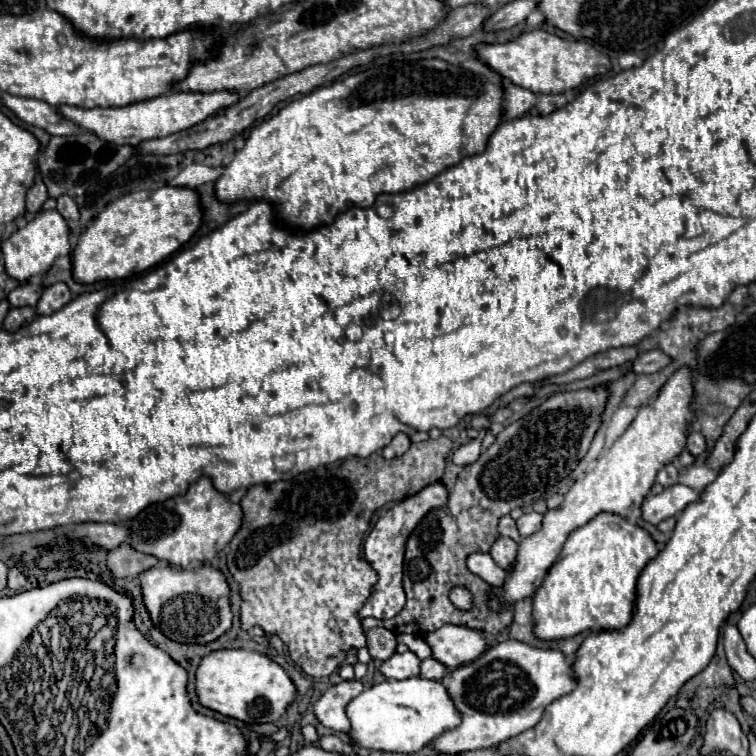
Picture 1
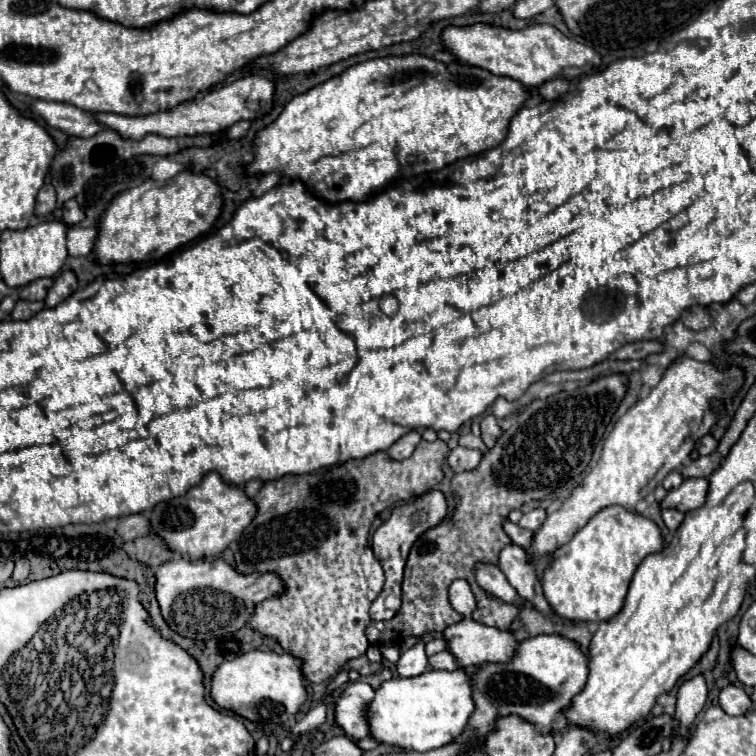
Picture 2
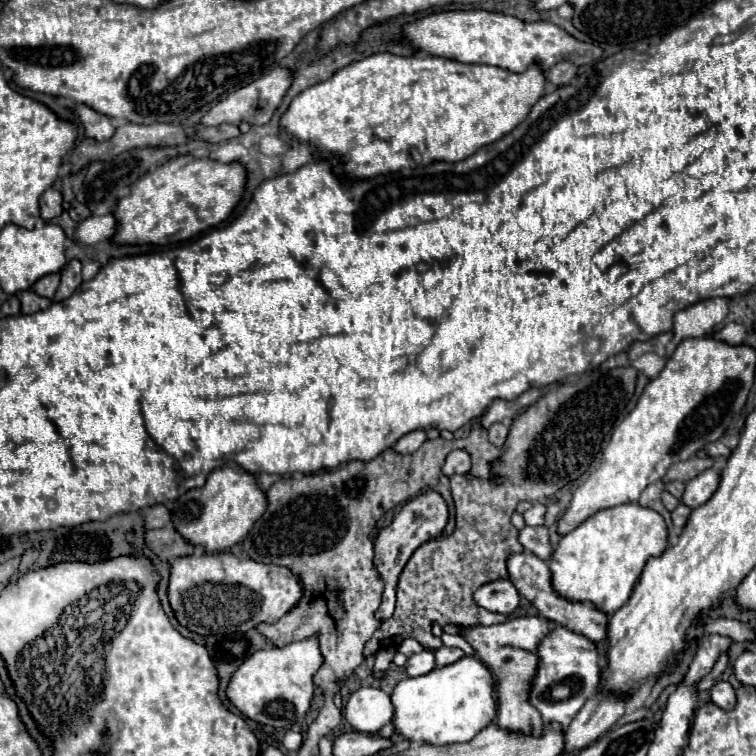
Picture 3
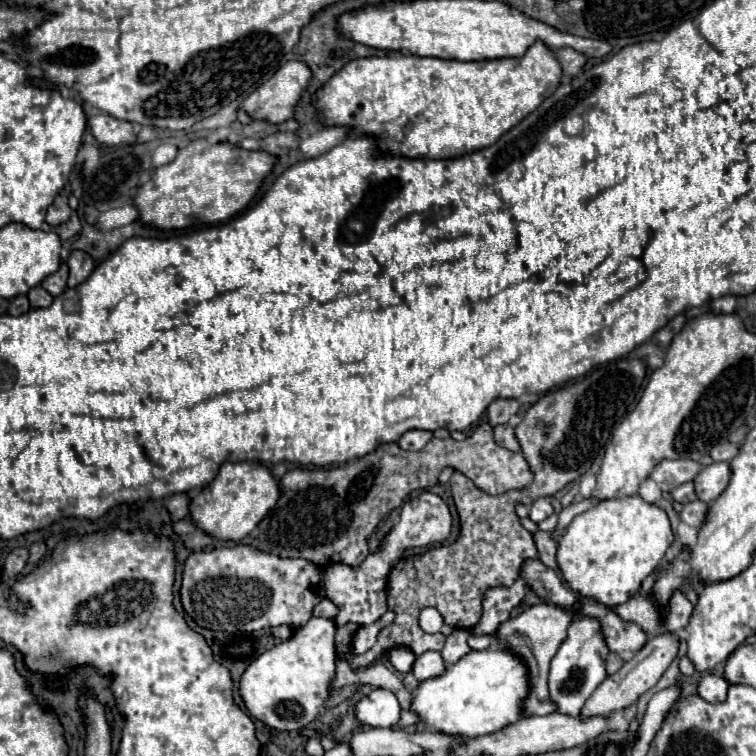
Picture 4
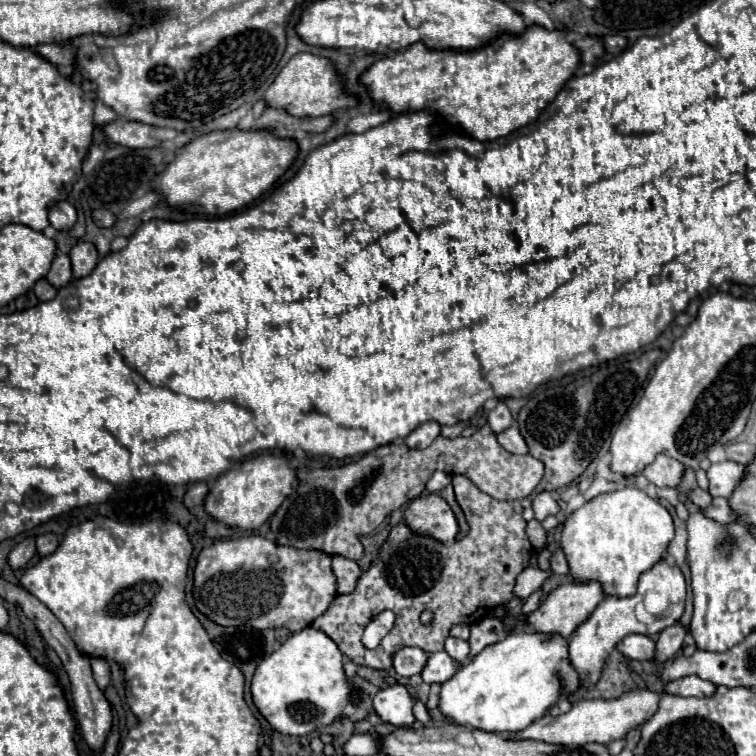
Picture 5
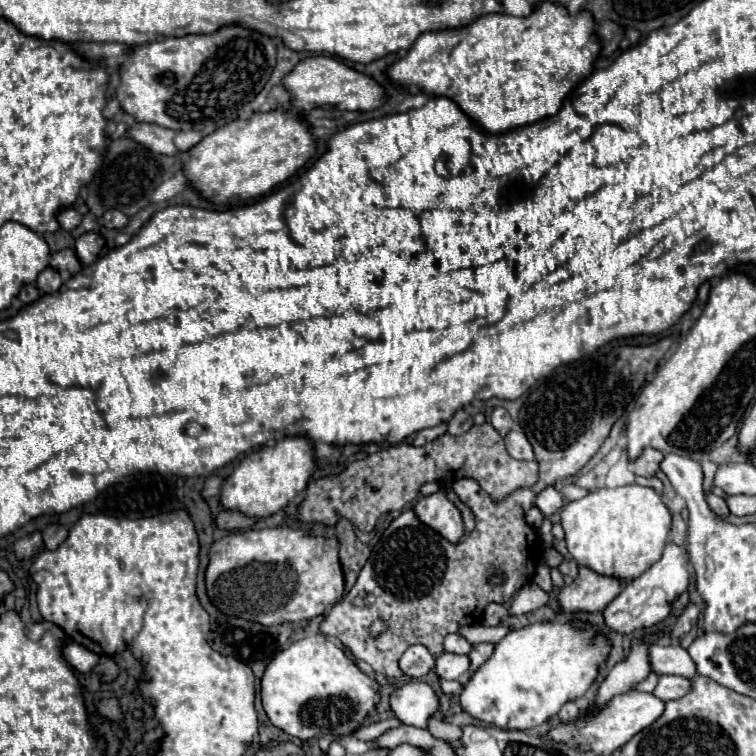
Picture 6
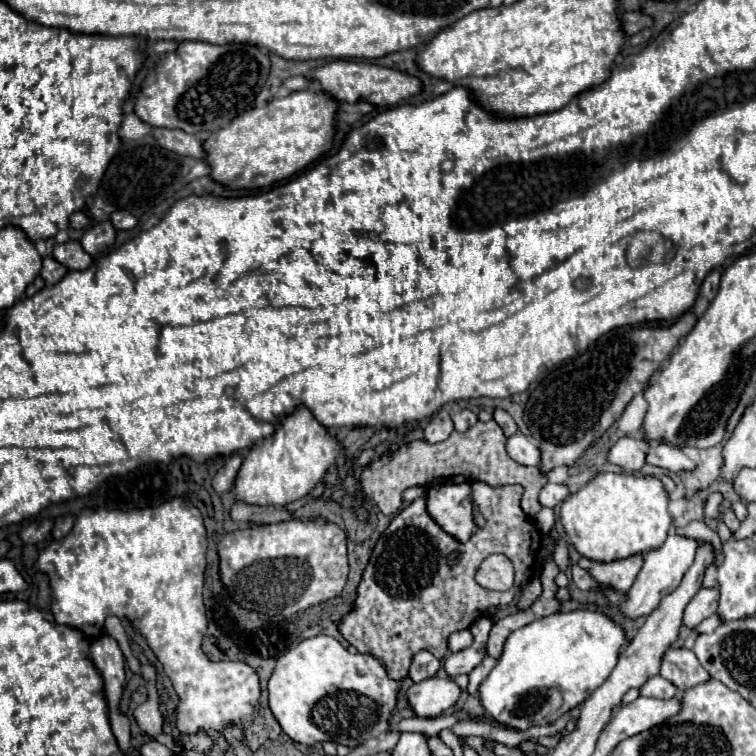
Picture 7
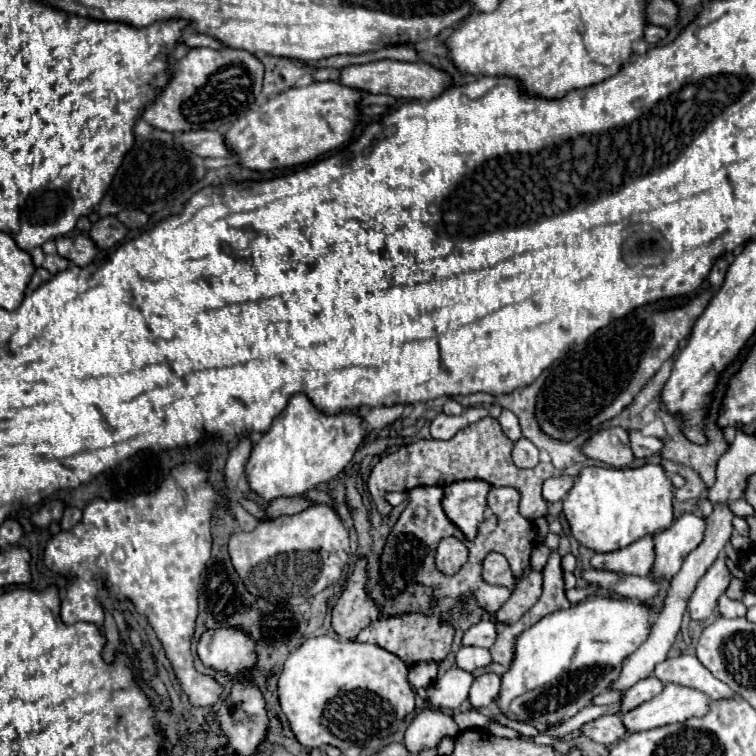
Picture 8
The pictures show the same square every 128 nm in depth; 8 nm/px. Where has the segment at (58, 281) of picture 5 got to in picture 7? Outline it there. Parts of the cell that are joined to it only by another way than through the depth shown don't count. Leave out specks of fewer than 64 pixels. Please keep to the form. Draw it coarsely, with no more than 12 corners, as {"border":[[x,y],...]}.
{"border":[[80,242],[54,246],[54,260],[70,270],[86,270],[92,258]]}

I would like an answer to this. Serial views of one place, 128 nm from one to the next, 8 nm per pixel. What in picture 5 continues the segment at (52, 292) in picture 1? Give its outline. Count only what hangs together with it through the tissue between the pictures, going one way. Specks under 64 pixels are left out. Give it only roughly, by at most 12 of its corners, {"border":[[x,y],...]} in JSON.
{"border":[[78,242],[70,250],[74,278],[84,278],[98,262],[92,242]]}

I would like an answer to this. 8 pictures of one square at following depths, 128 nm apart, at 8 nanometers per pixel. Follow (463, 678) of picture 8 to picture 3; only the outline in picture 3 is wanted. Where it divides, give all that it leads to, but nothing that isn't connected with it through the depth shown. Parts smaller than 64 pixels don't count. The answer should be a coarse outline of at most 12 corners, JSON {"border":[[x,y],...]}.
{"border":[[380,688],[350,694],[344,716],[356,732],[372,734],[392,720]]}

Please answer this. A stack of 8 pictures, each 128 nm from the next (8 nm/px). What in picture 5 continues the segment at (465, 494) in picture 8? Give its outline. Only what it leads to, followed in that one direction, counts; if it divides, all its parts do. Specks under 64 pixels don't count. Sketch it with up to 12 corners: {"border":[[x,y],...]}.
{"border":[[438,494],[414,498],[404,512],[412,532],[438,542],[458,534],[454,512]]}

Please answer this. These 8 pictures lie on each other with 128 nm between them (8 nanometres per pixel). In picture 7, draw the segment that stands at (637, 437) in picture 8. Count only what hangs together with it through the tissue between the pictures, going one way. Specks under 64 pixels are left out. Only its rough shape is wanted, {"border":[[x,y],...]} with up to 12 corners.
{"border":[[652,444],[646,460],[674,474],[696,470],[678,448]]}

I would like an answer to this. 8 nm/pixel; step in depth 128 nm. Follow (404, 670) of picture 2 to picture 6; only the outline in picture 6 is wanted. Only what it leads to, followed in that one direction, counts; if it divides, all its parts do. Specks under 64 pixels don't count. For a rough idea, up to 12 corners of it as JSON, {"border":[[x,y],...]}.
{"border":[[442,652],[434,672],[442,680],[460,680],[468,672],[468,656]]}

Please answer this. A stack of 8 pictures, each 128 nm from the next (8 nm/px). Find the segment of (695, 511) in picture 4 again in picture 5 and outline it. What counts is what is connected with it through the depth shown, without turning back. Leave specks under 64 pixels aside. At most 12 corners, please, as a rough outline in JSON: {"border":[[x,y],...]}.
{"border":[[726,498],[700,508],[706,518],[726,524],[736,520]]}

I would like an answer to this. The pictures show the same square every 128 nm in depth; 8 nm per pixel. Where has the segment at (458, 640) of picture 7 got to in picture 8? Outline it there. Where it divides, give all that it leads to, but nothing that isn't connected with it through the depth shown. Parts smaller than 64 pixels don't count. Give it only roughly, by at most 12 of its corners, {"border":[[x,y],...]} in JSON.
{"border":[[490,620],[470,626],[462,646],[490,648],[496,640],[496,626]]}

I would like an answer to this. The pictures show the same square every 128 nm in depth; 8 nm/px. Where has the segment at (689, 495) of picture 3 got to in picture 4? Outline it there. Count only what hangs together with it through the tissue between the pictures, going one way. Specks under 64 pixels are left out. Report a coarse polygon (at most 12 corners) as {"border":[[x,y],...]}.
{"border":[[728,462],[694,478],[698,500],[712,504],[728,486]]}

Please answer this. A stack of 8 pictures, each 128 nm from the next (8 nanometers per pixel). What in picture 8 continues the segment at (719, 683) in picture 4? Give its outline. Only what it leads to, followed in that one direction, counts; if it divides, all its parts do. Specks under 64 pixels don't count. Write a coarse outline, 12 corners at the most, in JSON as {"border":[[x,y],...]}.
{"border":[[656,676],[636,682],[622,698],[622,712],[662,692]]}

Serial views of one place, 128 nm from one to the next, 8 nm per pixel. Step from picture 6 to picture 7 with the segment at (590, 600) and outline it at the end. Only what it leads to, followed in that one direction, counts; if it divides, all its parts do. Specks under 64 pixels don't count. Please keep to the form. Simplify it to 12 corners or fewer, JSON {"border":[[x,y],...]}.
{"border":[[642,556],[616,562],[580,558],[600,588],[628,592],[634,584]]}

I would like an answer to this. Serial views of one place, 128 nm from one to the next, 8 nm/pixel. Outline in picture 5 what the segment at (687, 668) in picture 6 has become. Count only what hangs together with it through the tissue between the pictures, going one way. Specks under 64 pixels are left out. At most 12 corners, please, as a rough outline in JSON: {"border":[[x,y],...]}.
{"border":[[630,634],[616,644],[624,656],[652,662],[654,642],[642,634]]}

